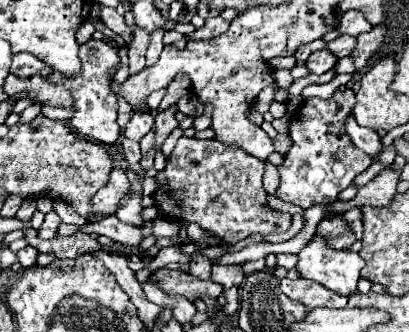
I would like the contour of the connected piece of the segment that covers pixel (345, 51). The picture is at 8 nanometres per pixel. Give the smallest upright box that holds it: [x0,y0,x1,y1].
[327,36,355,58]

